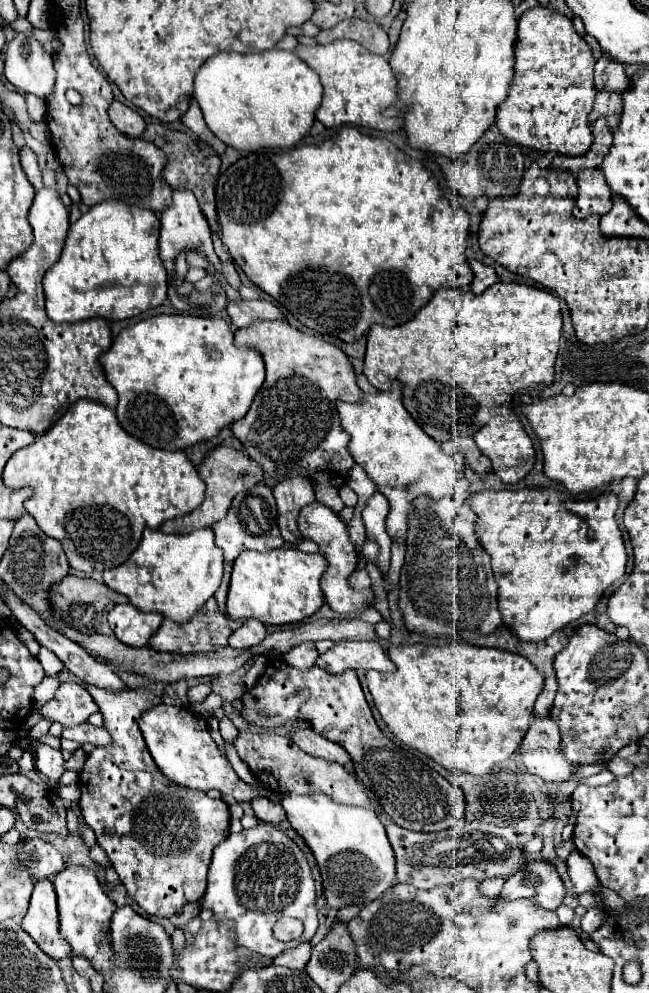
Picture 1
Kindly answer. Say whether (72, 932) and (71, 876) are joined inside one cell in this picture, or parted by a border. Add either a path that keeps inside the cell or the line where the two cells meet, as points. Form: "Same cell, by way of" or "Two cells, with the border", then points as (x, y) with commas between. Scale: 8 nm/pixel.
Same cell, by way of (68, 915), (78, 896)

